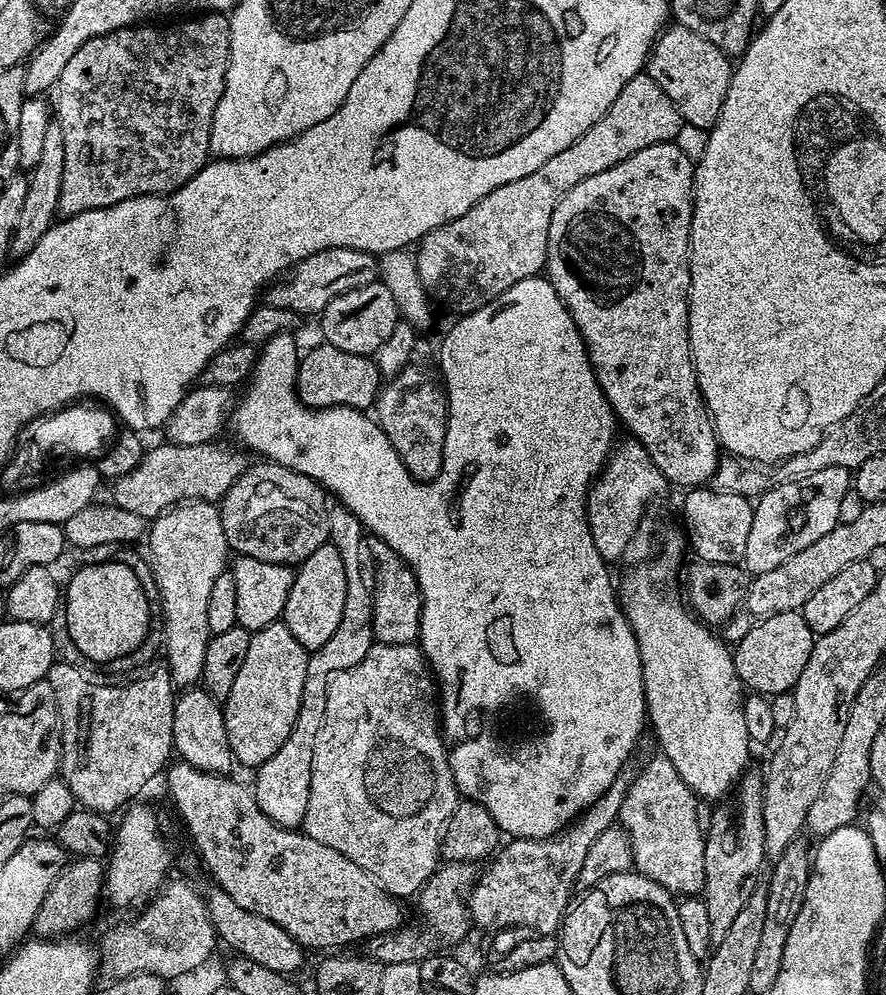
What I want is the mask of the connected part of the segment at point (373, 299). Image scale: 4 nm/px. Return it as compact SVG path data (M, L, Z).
M383 282L346 290L346 294L338 294L338 298L324 308L319 320L323 343L338 346L338 350L346 350L349 354L375 357L390 334L394 334L398 322L394 294Z

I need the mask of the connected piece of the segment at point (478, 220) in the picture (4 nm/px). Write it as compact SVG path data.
M641 74L632 78L622 88L622 94L614 98L610 110L566 150L558 150L554 158L546 158L534 174L490 190L462 218L454 218L420 239L414 255L418 278L422 278L429 297L455 314L467 314L494 302L510 286L541 275L548 262L550 222L558 202L578 182L586 182L586 178L618 166L647 147L675 141L681 123L681 109L652 76Z

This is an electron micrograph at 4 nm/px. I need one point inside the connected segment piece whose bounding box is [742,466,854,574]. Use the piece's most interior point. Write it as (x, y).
(787, 518)

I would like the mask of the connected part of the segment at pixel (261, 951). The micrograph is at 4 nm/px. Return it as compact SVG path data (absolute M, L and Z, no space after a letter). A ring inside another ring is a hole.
M215 886L209 888L209 892L206 892L206 899L210 922L214 926L217 937L223 943L225 940L233 948L231 951L235 955L250 958L250 962L258 962L258 966L266 966L266 970L296 974L296 971L304 964L306 952L295 938L286 934L282 926L270 922L270 918L250 914L250 910L238 906L238 902L234 902L234 898L230 898L230 894L226 894L221 888Z

